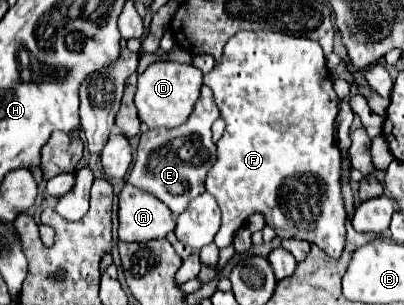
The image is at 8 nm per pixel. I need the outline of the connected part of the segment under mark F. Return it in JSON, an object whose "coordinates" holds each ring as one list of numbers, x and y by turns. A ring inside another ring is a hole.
{"coordinates":[[240,31,226,43,226,47,223,50,222,63,218,67,214,67,210,73,204,75,204,85,208,85,214,91,214,99,216,99,216,105,220,109,220,117,226,123,224,135,216,143,216,147,218,147,216,163,212,165,212,169,206,175,206,191,216,199,216,203,218,203,218,207,222,211,222,225,220,225,220,231,216,233,216,237,214,237,214,243,220,249,230,245,232,239,234,239,234,233,244,225,244,221,252,213,262,213,266,217,266,223,276,231,278,237,306,239,310,243,316,243,330,257,338,259,342,249,344,249,344,233,346,233,346,229,344,229,346,213,344,213,342,195,340,195,340,149,334,143,334,135,332,135,340,99,336,97,336,93,332,89,332,79,328,79,326,59,324,59,320,43,316,43,312,39,306,39,306,37,292,37,292,35,274,33,274,31]]}

